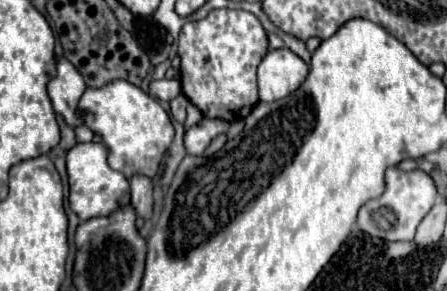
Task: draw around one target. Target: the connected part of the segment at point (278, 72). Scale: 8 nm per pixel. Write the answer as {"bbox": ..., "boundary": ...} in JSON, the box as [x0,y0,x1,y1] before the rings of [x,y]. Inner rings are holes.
{"bbox":[257,48,307,102],"boundary":[[[289,48],[269,50],[257,68],[259,100],[271,102],[289,96],[307,76],[307,64]]]}

